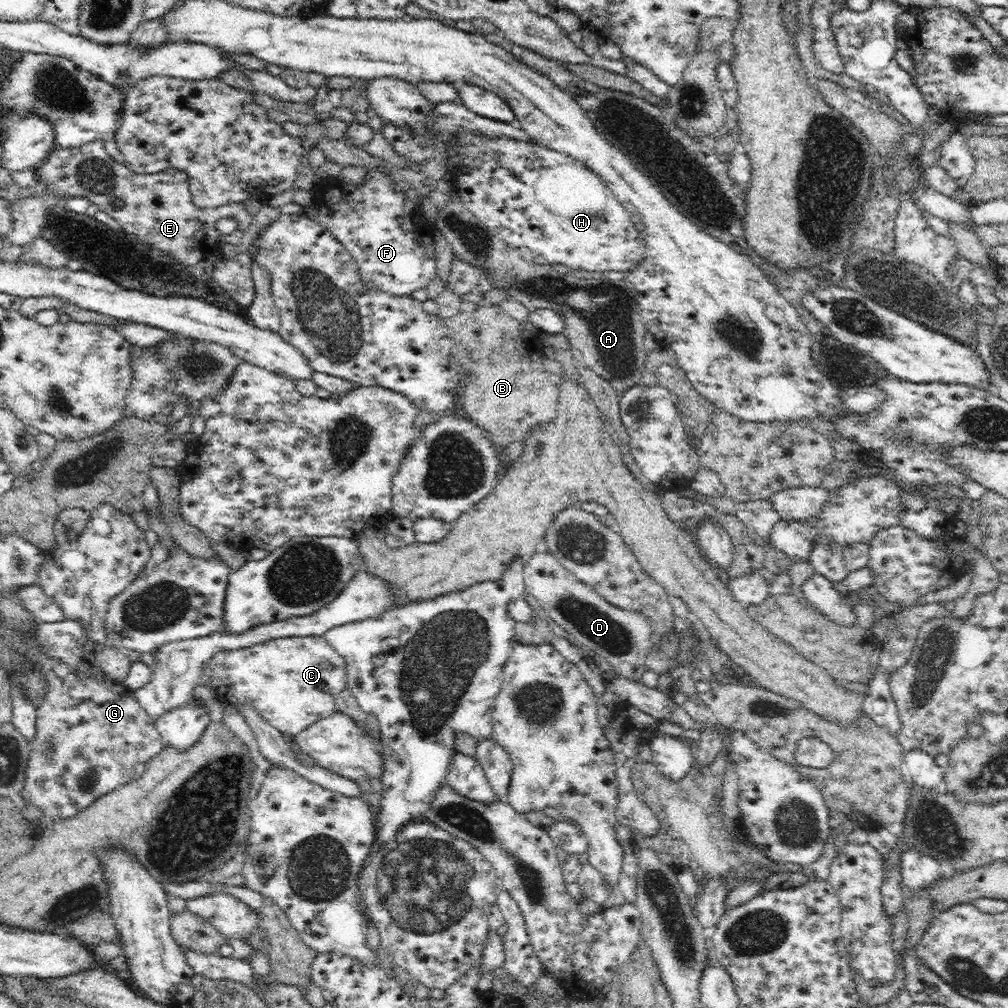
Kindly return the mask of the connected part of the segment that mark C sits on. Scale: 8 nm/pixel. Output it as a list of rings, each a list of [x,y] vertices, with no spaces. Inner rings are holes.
[[[323,636],[282,637],[254,644],[246,648],[235,648],[217,652],[203,666],[199,684],[211,686],[221,702],[236,706],[253,706],[266,721],[289,739],[296,737],[314,722],[331,716],[338,706],[334,699],[347,686],[346,663],[342,655]]]

